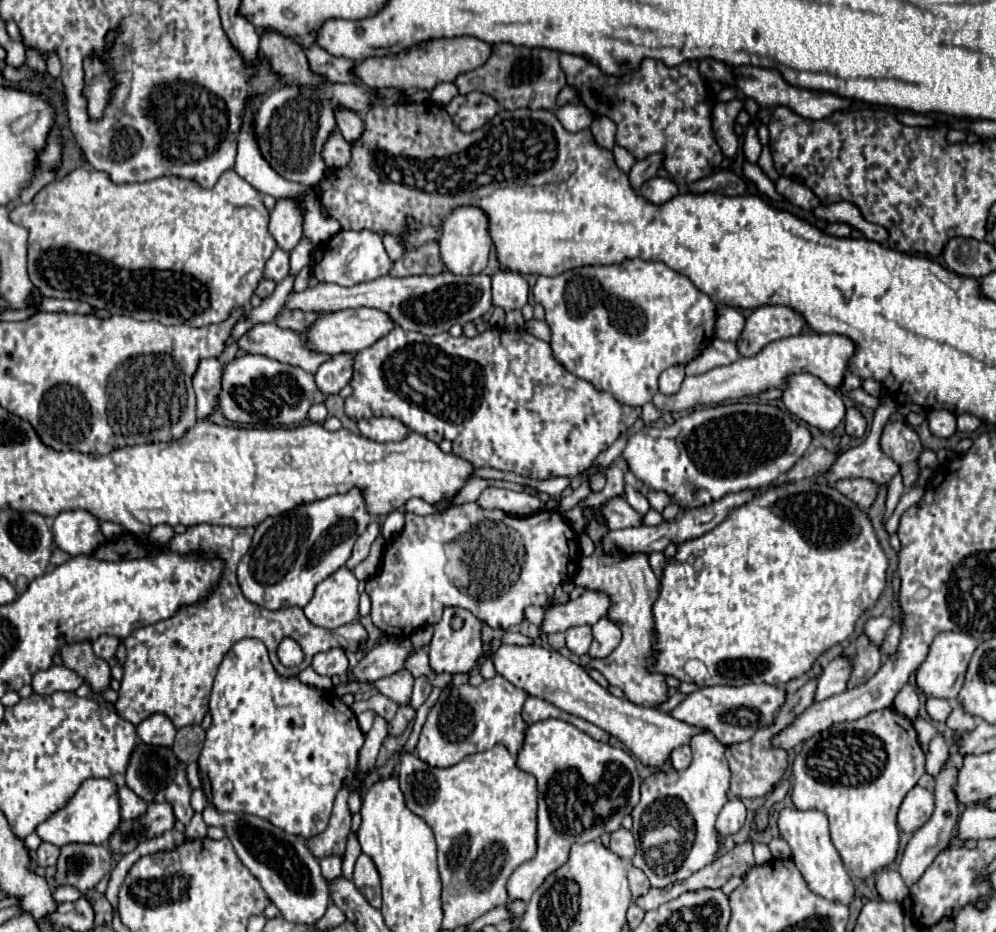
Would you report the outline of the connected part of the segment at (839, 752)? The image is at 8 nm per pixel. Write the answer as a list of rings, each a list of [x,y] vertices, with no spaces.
[[[894,708],[872,712],[854,722],[842,722],[808,738],[792,766],[792,802],[798,810],[820,810],[830,820],[830,834],[844,866],[858,878],[868,878],[880,868],[892,864],[900,846],[896,824],[898,808],[904,796],[924,774],[924,752],[918,744],[916,730],[908,718]]]

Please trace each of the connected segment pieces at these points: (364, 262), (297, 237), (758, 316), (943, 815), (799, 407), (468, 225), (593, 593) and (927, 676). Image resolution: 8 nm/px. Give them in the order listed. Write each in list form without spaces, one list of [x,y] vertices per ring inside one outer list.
[[[370,230],[360,232],[338,232],[322,246],[316,246],[312,256],[312,274],[318,282],[334,282],[338,286],[354,286],[360,282],[376,280],[388,274],[392,268],[392,260],[388,258],[382,238],[372,234]]]
[[[284,198],[276,202],[274,212],[270,214],[270,234],[276,240],[278,248],[290,252],[302,240],[302,210],[296,200]]]
[[[762,306],[756,308],[748,318],[746,326],[736,340],[740,356],[752,356],[760,352],[766,344],[774,340],[782,340],[788,336],[796,336],[804,330],[806,322],[794,310],[786,306]]]
[[[954,732],[952,736],[952,742],[948,746],[948,762],[942,766],[942,770],[936,774],[936,790],[934,790],[934,796],[936,796],[936,808],[934,808],[934,814],[932,818],[920,828],[914,832],[912,840],[908,842],[906,850],[904,850],[904,856],[902,856],[902,862],[900,862],[900,868],[898,872],[902,874],[906,886],[912,886],[916,880],[920,880],[920,876],[924,874],[924,870],[932,864],[932,860],[936,858],[936,854],[940,854],[950,838],[952,838],[952,830],[958,822],[958,816],[960,816],[960,804],[958,804],[958,798],[956,798],[956,792],[954,792],[954,786],[956,786],[956,778],[958,778],[958,770],[962,766],[962,760],[964,756],[960,754],[960,742],[962,738],[962,732]]]
[[[796,374],[788,380],[790,386],[784,390],[782,400],[802,422],[820,428],[822,432],[832,432],[844,420],[846,406],[834,388],[810,374]]]
[[[462,206],[456,208],[442,224],[442,240],[440,240],[440,260],[444,268],[452,274],[480,274],[486,268],[488,254],[492,248],[492,240],[488,236],[488,218],[480,208]]]
[[[586,590],[580,598],[570,600],[564,606],[554,606],[548,610],[542,630],[546,634],[564,632],[568,626],[582,626],[582,624],[596,624],[602,616],[608,614],[612,600],[602,590]]]
[[[940,632],[934,642],[930,644],[930,652],[922,666],[916,670],[916,686],[926,694],[934,698],[944,698],[952,700],[958,696],[962,684],[964,684],[964,674],[968,668],[968,662],[976,650],[978,642],[964,632]]]

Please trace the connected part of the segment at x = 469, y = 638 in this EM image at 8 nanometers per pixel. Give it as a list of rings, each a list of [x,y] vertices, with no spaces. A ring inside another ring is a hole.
[[[446,608],[440,622],[434,626],[434,636],[430,642],[430,666],[434,672],[470,672],[482,654],[482,622],[464,608]],[[452,618],[462,618],[462,628],[452,628]]]

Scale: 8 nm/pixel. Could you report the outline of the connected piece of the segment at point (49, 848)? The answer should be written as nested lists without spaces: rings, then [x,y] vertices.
[[[42,842],[36,850],[36,864],[42,866],[42,868],[48,868],[48,866],[54,866],[56,864],[56,858],[60,856],[60,850],[48,842]]]

